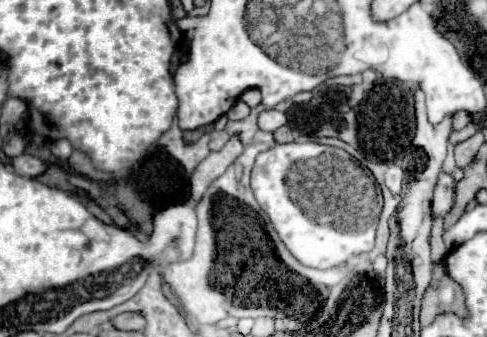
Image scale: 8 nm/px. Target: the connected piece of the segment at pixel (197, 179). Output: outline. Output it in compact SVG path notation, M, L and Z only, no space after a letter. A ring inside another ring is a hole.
M233 136L219 152L211 152L191 174L191 200L199 200L209 184L219 178L229 164L243 152L243 144L239 136Z

